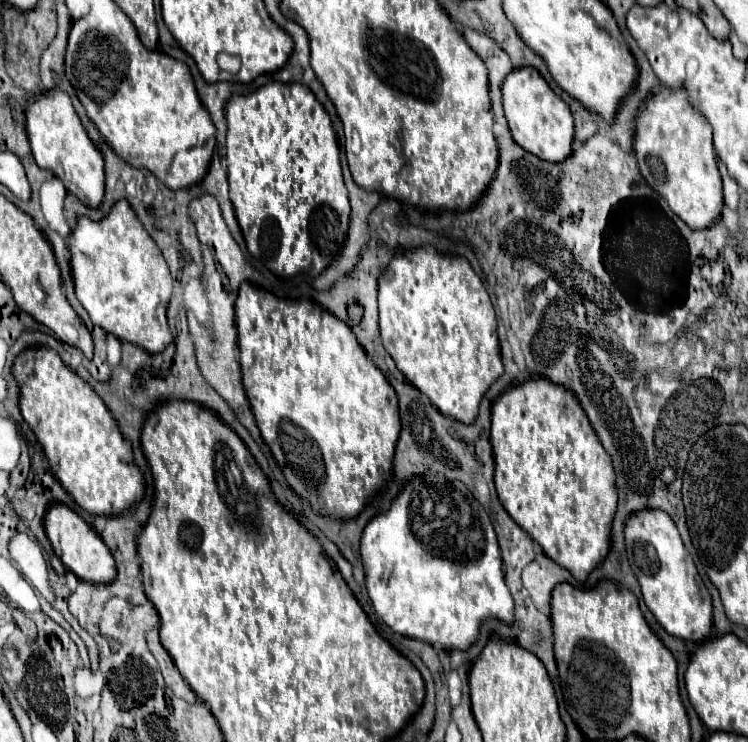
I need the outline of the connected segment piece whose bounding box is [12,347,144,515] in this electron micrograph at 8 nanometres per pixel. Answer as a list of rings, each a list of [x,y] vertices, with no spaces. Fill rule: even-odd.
[[[28,347],[16,359],[12,375],[20,389],[20,411],[24,421],[34,431],[44,455],[50,463],[54,477],[68,491],[68,495],[92,515],[114,515],[130,509],[144,493],[144,477],[134,463],[130,453],[130,443],[122,437],[116,421],[106,409],[98,393],[80,379],[70,367],[66,367],[60,355],[50,347]]]

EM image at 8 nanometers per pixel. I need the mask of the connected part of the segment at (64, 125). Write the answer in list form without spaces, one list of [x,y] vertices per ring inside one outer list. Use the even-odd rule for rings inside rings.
[[[58,89],[36,95],[26,109],[26,133],[38,167],[50,169],[64,183],[68,193],[76,195],[84,205],[96,209],[104,195],[104,161],[82,127],[70,97]]]

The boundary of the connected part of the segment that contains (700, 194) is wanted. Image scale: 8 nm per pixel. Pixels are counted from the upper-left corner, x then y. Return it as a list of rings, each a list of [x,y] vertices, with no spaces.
[[[664,87],[644,101],[634,119],[634,155],[646,183],[666,199],[688,227],[706,229],[714,223],[724,199],[712,129],[708,119],[690,103],[686,89]]]

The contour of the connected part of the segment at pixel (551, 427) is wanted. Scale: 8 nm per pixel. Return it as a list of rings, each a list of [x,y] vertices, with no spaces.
[[[538,377],[512,385],[492,405],[490,443],[496,463],[496,491],[510,517],[544,549],[558,565],[566,567],[578,581],[604,561],[610,549],[610,521],[616,509],[614,469],[598,441],[590,419],[576,395],[550,379]]]

